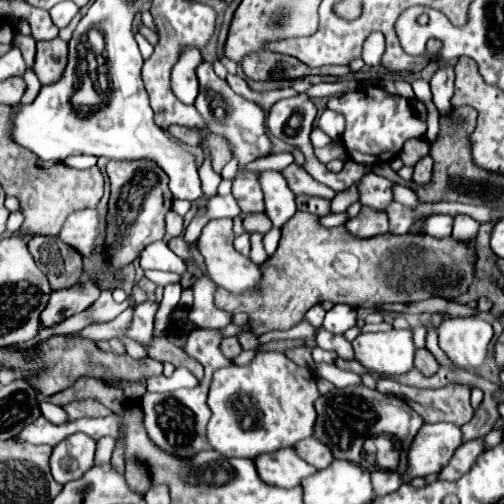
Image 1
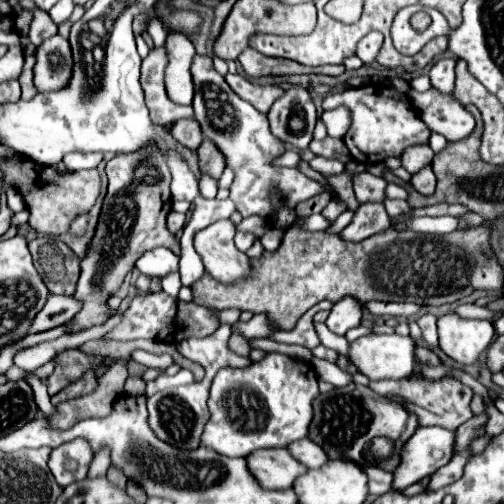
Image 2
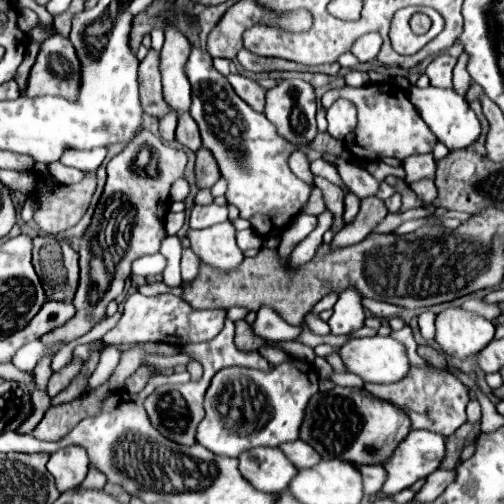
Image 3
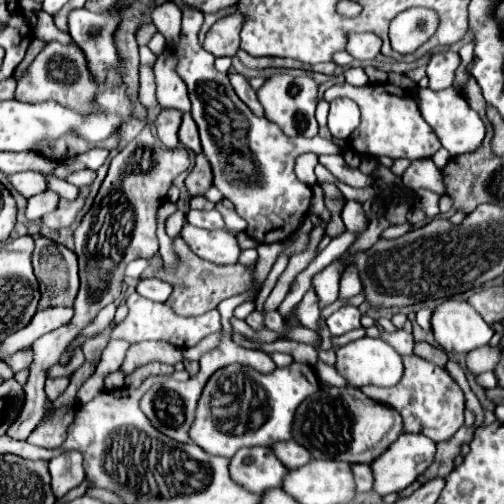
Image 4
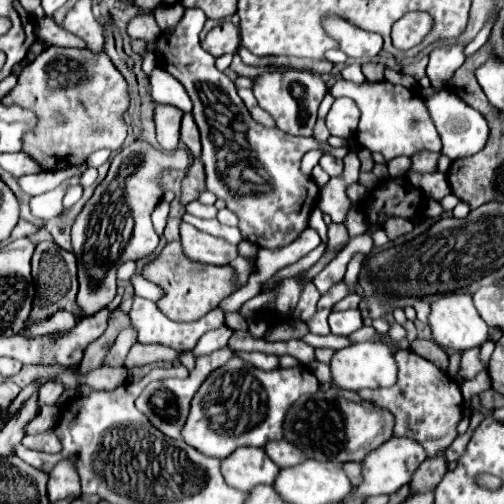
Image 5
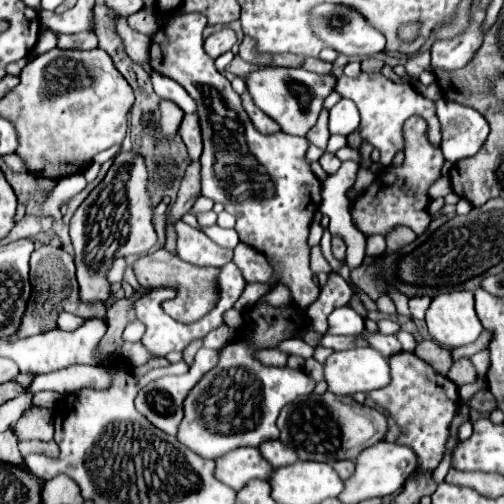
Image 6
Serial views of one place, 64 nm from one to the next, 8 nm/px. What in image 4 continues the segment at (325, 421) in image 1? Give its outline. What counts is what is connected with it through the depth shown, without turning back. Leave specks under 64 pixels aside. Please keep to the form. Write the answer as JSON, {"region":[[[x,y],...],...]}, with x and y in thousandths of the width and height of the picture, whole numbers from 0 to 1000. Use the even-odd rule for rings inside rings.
{"region":[[[639,770],[619,782],[603,802],[595,802],[595,817],[587,821],[587,845],[579,849],[583,873],[603,881],[631,913],[679,913],[694,921],[734,921],[758,897],[770,893],[794,861],[802,861],[798,825],[730,786],[706,790],[694,770]]]}

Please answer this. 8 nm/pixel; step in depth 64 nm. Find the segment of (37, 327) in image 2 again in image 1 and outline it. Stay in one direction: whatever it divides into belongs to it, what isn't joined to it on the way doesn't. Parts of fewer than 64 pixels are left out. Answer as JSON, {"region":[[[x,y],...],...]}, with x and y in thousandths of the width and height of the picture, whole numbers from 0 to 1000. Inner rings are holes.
{"region":[[[159,556],[155,563],[123,575],[107,575],[95,599],[95,611],[79,623],[87,647],[119,643],[123,635],[171,615],[198,587],[198,571],[183,556]]]}

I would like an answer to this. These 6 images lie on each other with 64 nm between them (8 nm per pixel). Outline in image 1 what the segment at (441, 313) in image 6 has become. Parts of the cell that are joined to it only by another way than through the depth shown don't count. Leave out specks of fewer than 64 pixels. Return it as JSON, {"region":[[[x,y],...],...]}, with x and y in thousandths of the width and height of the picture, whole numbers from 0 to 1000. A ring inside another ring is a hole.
{"region":[[[893,631],[869,647],[873,690],[909,730],[948,734],[964,718],[976,647],[948,631]]]}

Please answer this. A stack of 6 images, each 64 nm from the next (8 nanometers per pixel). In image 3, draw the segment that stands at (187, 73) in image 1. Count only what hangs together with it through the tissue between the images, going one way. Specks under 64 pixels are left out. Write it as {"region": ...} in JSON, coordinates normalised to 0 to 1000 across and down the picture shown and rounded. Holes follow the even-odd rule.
{"region":[[[341,48],[325,56],[329,83],[317,103],[317,143],[325,171],[325,198],[349,214],[349,222],[373,222],[377,214],[377,163],[365,143],[377,107],[373,75]]]}

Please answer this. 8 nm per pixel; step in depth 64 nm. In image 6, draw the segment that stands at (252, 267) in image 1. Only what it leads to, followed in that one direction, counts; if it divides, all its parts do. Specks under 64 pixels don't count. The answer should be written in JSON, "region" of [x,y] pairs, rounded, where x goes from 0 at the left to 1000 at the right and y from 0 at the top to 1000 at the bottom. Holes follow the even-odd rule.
{"region":[[[353,437],[345,448],[353,460],[349,496],[357,500],[361,516],[373,516],[377,524],[433,528],[433,532],[440,532],[448,520],[460,516],[460,496],[433,488],[401,456],[381,452],[381,448],[365,444],[361,437]]]}

